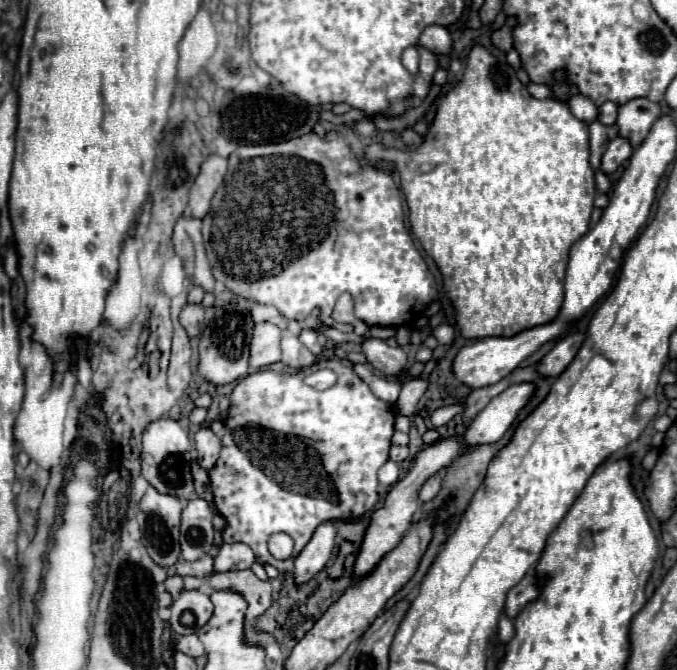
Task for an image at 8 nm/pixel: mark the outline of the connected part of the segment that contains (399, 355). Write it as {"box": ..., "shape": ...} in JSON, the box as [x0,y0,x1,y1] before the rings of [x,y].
{"box":[361,336,407,376],"shape":[[[365,336],[361,348],[367,356],[367,362],[385,376],[399,376],[407,368],[407,356],[403,348],[391,348],[381,338]]]}

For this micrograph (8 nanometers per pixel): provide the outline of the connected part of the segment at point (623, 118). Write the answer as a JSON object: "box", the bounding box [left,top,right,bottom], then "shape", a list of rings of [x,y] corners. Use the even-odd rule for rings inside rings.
{"box":[617,98,661,148],"shape":[[[635,98],[619,106],[617,126],[619,134],[637,148],[649,134],[653,122],[661,116],[661,106],[647,98]]]}

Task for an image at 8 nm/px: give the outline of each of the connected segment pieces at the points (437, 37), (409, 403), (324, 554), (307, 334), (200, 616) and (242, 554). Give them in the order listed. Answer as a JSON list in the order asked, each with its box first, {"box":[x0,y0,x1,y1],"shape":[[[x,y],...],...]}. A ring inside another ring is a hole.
[{"box":[419,26,453,56],"shape":[[[427,26],[419,38],[419,44],[437,56],[447,56],[453,48],[453,40],[445,26]]]},{"box":[399,377,429,416],"shape":[[[420,377],[407,380],[407,382],[403,384],[403,392],[401,392],[401,398],[399,398],[401,414],[403,414],[403,416],[415,414],[415,406],[417,406],[417,402],[419,402],[419,398],[425,394],[427,386],[429,386],[429,382]]]},{"box":[295,522,335,584],"shape":[[[335,522],[321,524],[311,542],[303,548],[303,552],[295,558],[295,584],[307,584],[313,576],[327,564],[335,540]]]},{"box":[299,330,323,354],"shape":[[[303,330],[301,336],[299,336],[299,340],[301,340],[313,354],[319,354],[319,352],[323,350],[321,344],[317,342],[317,332],[315,332],[315,330]]]},{"box":[171,590,213,636],"shape":[[[187,590],[183,592],[173,604],[171,604],[171,628],[183,636],[183,634],[193,634],[197,632],[213,614],[213,604],[211,604],[211,598],[199,590]],[[189,610],[193,616],[195,616],[195,624],[193,626],[183,626],[181,624],[181,614]]]},{"box":[215,542,255,572],"shape":[[[233,542],[233,544],[223,544],[215,556],[215,572],[225,572],[225,570],[243,570],[251,568],[255,562],[255,554],[247,544]]]}]

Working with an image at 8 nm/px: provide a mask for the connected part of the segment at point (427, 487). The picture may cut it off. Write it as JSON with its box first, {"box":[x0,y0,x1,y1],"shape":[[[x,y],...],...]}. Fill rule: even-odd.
{"box":[419,474,441,502],"shape":[[[435,474],[435,476],[431,476],[431,478],[423,484],[423,490],[421,490],[419,498],[421,498],[423,502],[431,502],[431,500],[439,494],[439,490],[441,490],[441,476]]]}

